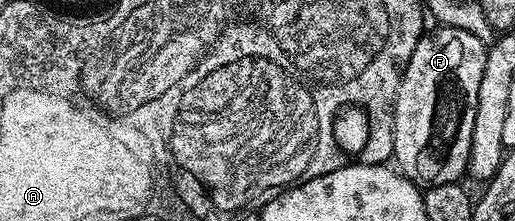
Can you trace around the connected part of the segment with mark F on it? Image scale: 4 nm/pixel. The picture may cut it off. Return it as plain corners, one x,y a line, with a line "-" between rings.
459,28
434,30
431,36
423,35
418,41
410,61
403,67
402,80
394,95
392,131
394,133
393,159
403,176
419,186
456,184
467,175
470,167
472,130
476,126
480,78
486,65
487,45
476,34

